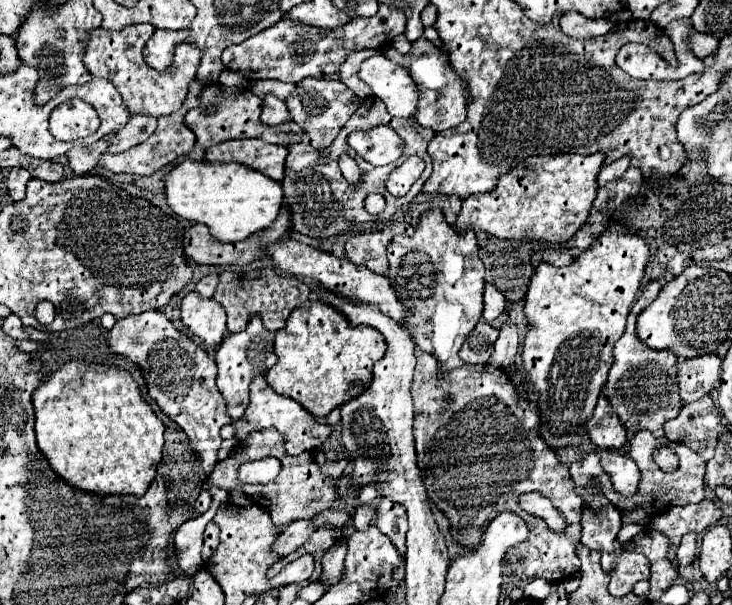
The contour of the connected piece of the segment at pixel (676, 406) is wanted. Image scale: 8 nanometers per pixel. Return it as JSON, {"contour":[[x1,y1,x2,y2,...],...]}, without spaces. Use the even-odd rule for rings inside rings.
{"contour":[[650,281,640,299,632,305,632,311,628,315,628,325,624,335,616,341,614,347,614,365,608,373,608,381,604,385,604,395,608,397,612,409,616,411,616,415,622,419,622,425,628,433,628,437,632,437,636,431,640,429,650,429,650,431,660,431,662,425,668,419,674,419,682,407,682,401,678,397,678,381,676,381,676,373,674,379,666,379,666,375,650,375,646,379,644,371,672,371,676,365,676,355,672,351,652,351,650,347,646,347,644,343,638,341,636,337,636,317,638,313,656,299,660,291,660,283]]}

